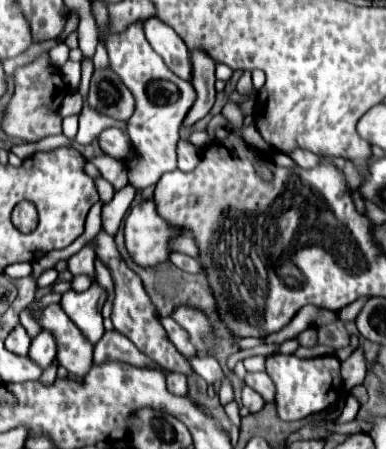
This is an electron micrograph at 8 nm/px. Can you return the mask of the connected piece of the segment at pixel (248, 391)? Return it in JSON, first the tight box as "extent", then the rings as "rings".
{"extent":[241,386,265,414],"rings":[[[245,386],[243,388],[243,398],[241,398],[241,404],[251,412],[251,414],[255,414],[255,412],[259,412],[259,410],[263,410],[263,406],[265,406],[265,400],[253,390],[253,388],[249,388],[249,386]]]}

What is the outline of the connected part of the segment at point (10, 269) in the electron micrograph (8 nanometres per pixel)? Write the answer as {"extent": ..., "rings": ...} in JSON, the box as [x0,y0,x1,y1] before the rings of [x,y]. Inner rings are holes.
{"extent":[5,262,31,278],"rings":[[[17,262],[17,264],[9,264],[5,268],[5,274],[11,278],[23,278],[31,274],[31,264],[29,262]]]}

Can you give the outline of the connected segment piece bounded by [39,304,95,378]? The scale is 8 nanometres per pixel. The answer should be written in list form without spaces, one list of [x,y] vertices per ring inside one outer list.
[[[59,304],[47,306],[39,312],[41,328],[47,328],[57,338],[57,358],[77,378],[83,378],[93,366],[93,344],[81,336],[81,330],[65,316]]]

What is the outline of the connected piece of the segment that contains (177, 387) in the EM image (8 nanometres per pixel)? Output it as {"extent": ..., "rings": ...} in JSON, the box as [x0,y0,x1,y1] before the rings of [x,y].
{"extent":[167,372,187,396],"rings":[[[169,372],[167,388],[169,388],[169,392],[173,392],[177,396],[185,396],[187,394],[187,376],[179,374],[179,372]]]}

